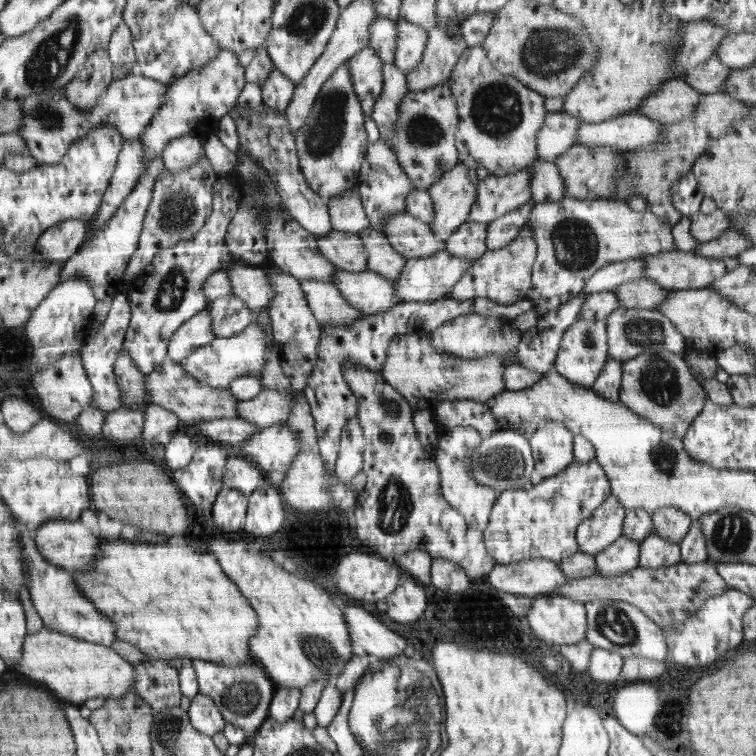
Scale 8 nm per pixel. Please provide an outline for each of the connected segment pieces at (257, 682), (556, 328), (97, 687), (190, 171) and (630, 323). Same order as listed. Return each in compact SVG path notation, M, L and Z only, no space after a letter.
M204 660L190 661L199 685L199 692L204 696L212 697L225 723L244 729L246 740L250 740L267 720L268 706L270 706L270 700L273 700L274 686L266 678L264 670L256 666L256 661L254 664L235 668L222 667Z
M580 292L566 305L542 315L535 326L523 332L516 355L517 363L542 375L555 368L555 358L564 331L578 319L587 296Z
M42 628L26 637L23 645L23 660L14 669L35 681L44 683L48 688L68 700L81 706L91 698L122 698L126 692L135 692L135 666L126 661L112 648L100 644Z
M203 146L201 156L189 168L175 173L164 169L158 174L144 217L138 248L124 271L122 292L128 291L129 285L146 272L149 264L161 251L172 248L180 241L194 239L199 234L209 220L208 216L215 202L215 190L221 181L221 176L214 172L214 166L208 160Z
M620 306L609 315L606 328L609 332L609 356L616 362L624 363L644 353L670 351L682 355L685 352L684 336L664 314L655 310L626 309Z

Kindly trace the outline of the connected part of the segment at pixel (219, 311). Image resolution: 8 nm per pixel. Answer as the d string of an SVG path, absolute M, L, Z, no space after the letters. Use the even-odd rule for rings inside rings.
M233 293L208 302L205 311L212 318L216 338L238 335L255 320L254 312Z

